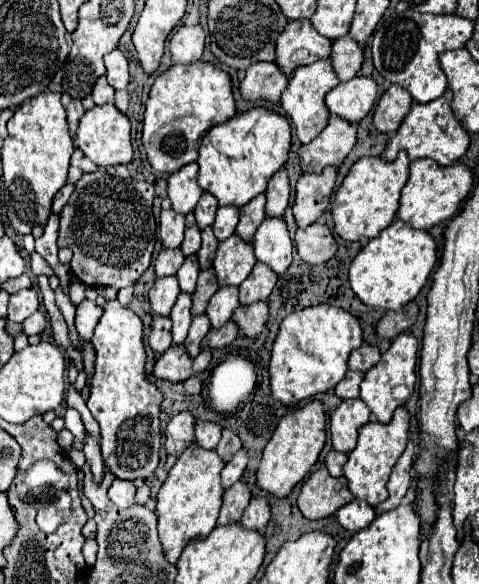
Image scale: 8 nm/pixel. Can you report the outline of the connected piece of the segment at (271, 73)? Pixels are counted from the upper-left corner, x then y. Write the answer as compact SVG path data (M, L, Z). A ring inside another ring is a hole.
M253 63L247 69L239 91L245 99L267 99L277 103L281 91L287 87L289 77L275 63Z

